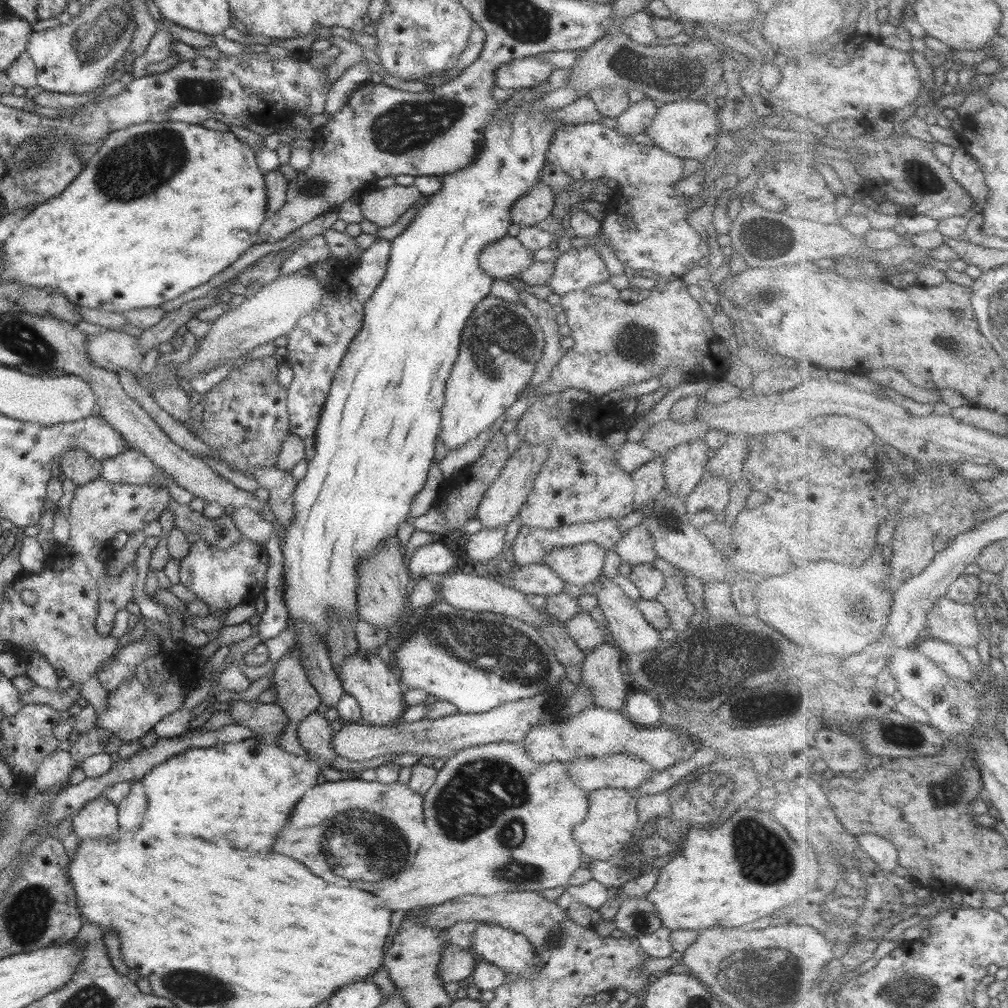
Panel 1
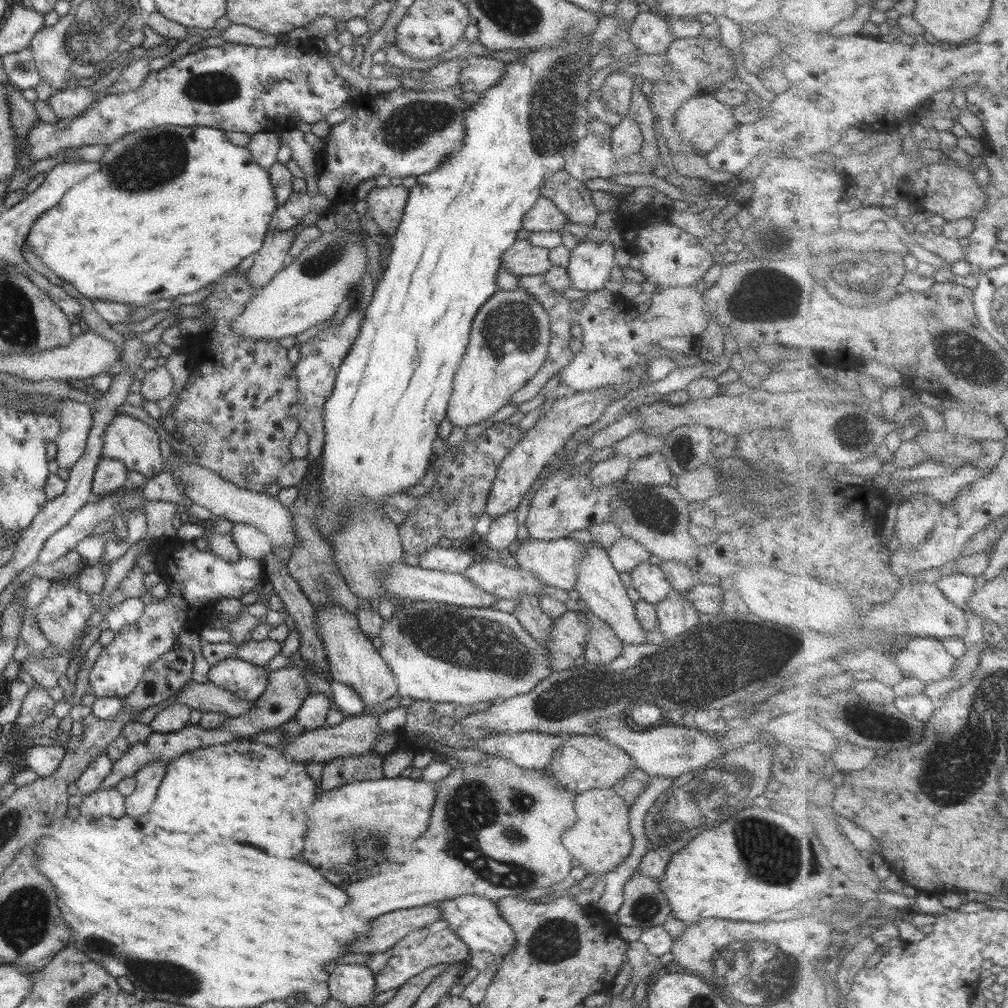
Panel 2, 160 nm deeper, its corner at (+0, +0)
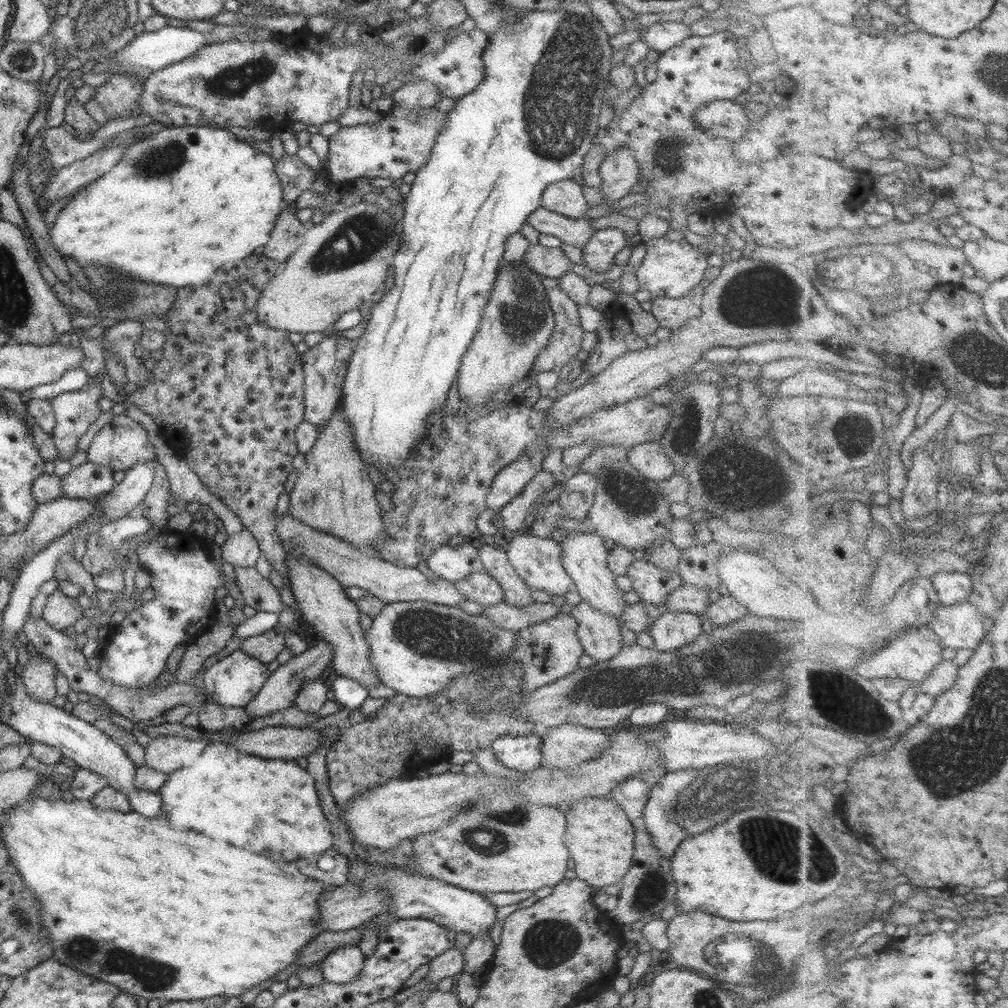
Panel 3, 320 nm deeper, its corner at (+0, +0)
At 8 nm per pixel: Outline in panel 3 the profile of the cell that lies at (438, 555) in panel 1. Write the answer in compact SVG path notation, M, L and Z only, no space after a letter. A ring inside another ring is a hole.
M473 539L441 545L426 562L438 577L454 583L484 569Z

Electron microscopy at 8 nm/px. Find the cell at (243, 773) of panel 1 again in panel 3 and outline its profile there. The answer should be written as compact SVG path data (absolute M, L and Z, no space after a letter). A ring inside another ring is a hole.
M213 741L190 766L171 772L157 792L163 800L164 819L172 828L180 822L188 830L190 826L202 828L208 836L218 836L256 854L286 860L291 866L296 860L316 862L318 866L334 836L318 804L314 784L313 776L295 761L260 758Z

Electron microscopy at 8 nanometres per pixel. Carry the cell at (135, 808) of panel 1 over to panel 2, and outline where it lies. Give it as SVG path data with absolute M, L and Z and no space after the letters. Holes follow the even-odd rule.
M155 760L145 764L136 774L135 791L125 797L125 814L136 818L151 808L161 782L164 780L169 761Z

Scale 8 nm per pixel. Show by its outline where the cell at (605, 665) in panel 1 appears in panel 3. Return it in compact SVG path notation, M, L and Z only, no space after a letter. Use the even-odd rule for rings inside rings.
M580 601L570 613L578 623L577 635L583 651L597 663L616 656L622 648L620 622L612 615Z

